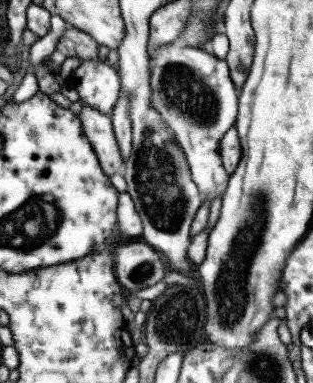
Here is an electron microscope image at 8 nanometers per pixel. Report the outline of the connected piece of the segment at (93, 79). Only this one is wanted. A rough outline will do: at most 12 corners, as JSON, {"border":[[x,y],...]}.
{"border":[[87,57],[65,81],[85,105],[108,116],[120,94],[107,61]]}

